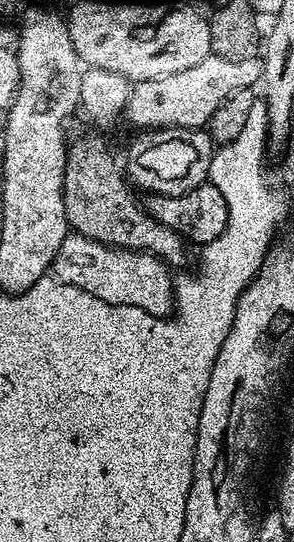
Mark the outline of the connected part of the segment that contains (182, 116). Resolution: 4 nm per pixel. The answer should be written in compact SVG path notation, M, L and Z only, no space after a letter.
M211 53L204 60L200 60L195 68L188 68L187 71L178 72L173 76L166 76L162 80L146 81L146 85L154 86L154 94L162 94L162 122L178 122L178 124L199 124L204 125L204 120L213 120L215 112L234 94L243 93L251 89L250 86L257 84L263 79L263 59L255 57L252 59L226 60Z

